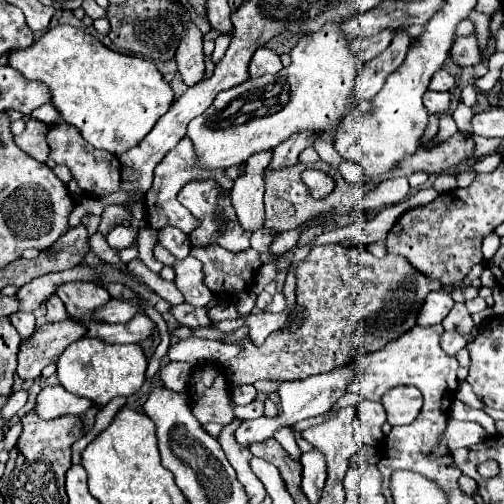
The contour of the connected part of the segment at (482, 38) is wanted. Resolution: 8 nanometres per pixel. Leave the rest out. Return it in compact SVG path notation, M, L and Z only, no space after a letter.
M473 10L473 14L469 14L469 20L475 24L475 34L477 34L477 46L479 46L479 50L481 52L487 50L489 36L491 36L491 32L489 32L491 18L487 18L485 14L479 14L479 12Z

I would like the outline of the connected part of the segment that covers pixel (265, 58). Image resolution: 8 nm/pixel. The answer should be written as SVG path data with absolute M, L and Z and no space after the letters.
M259 48L253 52L253 58L249 62L249 74L257 78L257 74L277 74L281 70L279 56L269 48Z

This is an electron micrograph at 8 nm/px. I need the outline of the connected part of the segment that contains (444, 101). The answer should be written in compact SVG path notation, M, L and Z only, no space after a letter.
M427 90L425 98L423 98L423 104L427 108L429 114L443 114L449 110L449 92L431 92Z

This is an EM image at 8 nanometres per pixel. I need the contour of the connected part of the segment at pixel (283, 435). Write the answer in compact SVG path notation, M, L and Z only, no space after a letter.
M281 426L277 432L275 432L275 440L291 454L291 458L299 458L301 456L301 450L295 442L295 436L293 436L293 430L289 426Z

